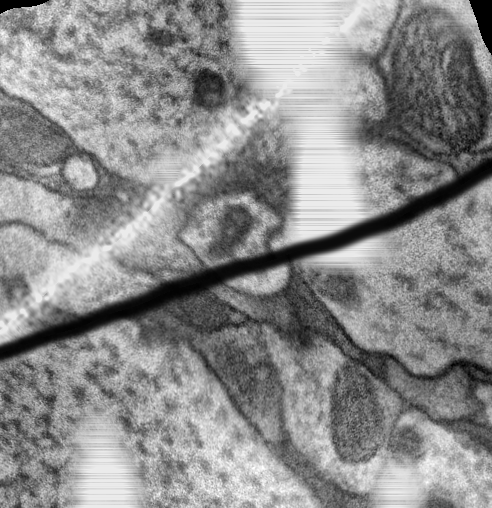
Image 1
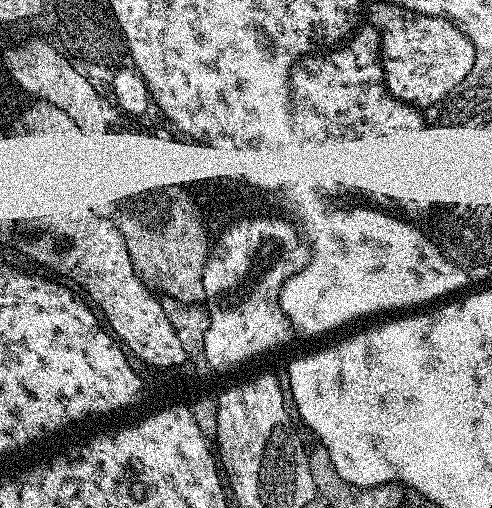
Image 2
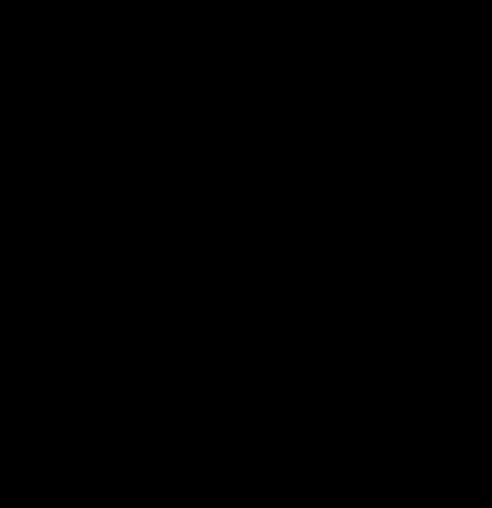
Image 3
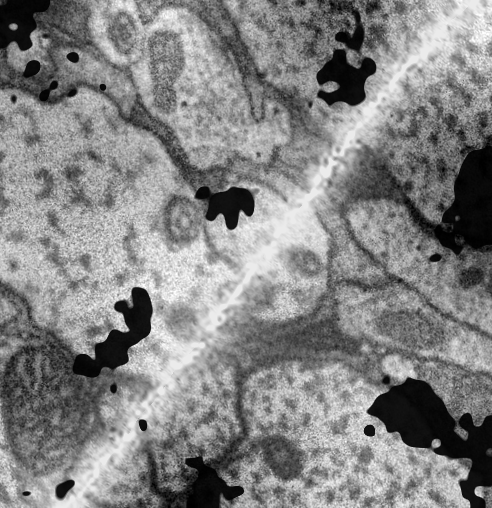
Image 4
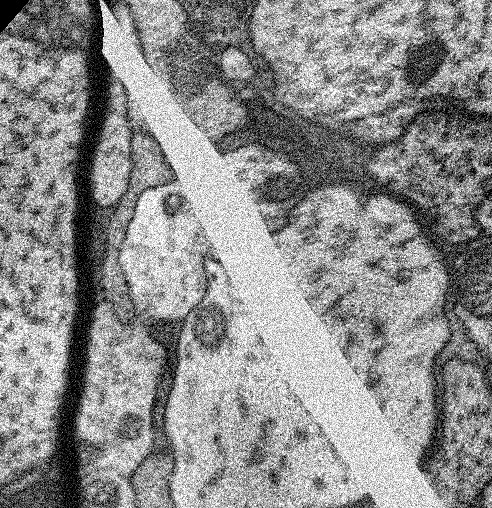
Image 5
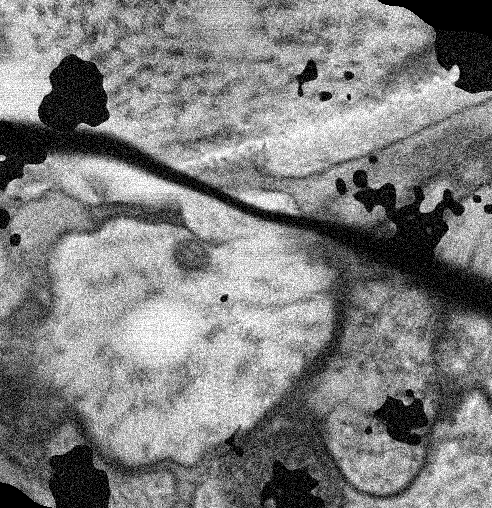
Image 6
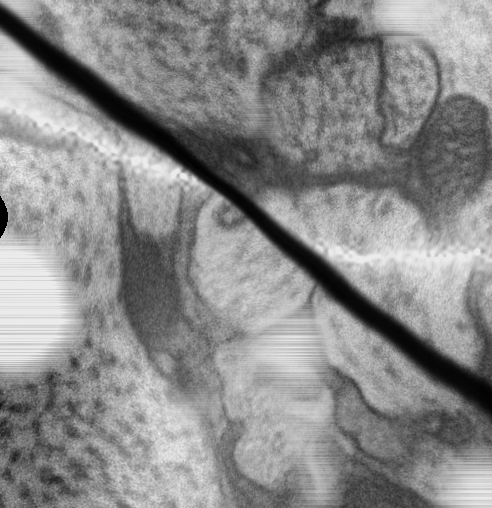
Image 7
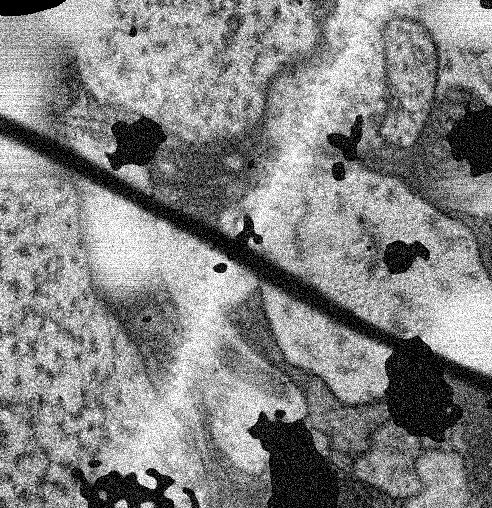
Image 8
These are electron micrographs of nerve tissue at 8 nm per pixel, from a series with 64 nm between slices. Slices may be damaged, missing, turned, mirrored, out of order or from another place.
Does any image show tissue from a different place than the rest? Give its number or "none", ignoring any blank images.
none

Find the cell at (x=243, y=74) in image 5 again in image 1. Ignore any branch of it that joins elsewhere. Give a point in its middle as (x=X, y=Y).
(x=79, y=172)

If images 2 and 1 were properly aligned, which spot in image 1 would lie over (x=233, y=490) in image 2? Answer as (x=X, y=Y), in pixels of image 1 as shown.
(x=313, y=476)

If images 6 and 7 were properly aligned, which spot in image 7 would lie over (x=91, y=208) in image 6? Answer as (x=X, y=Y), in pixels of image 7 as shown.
(x=337, y=392)

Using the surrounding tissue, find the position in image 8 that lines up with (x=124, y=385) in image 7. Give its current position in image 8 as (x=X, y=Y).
(x=106, y=372)

